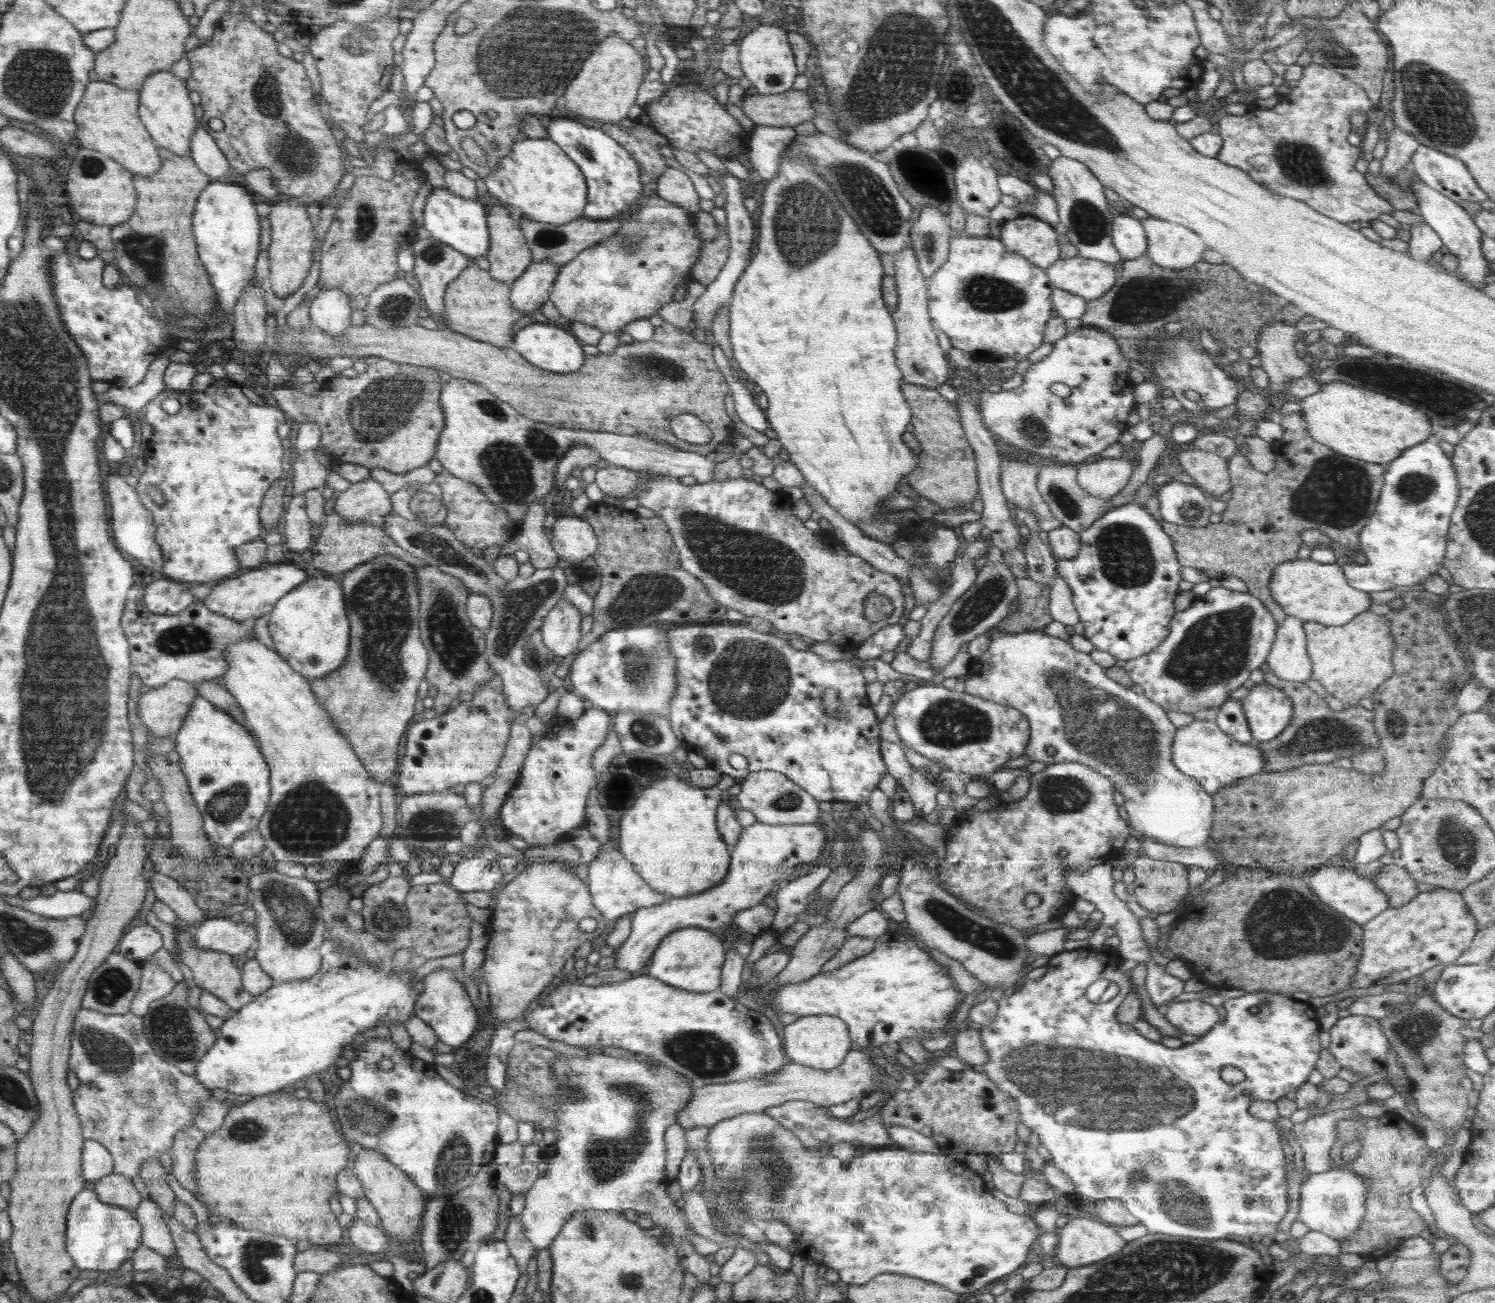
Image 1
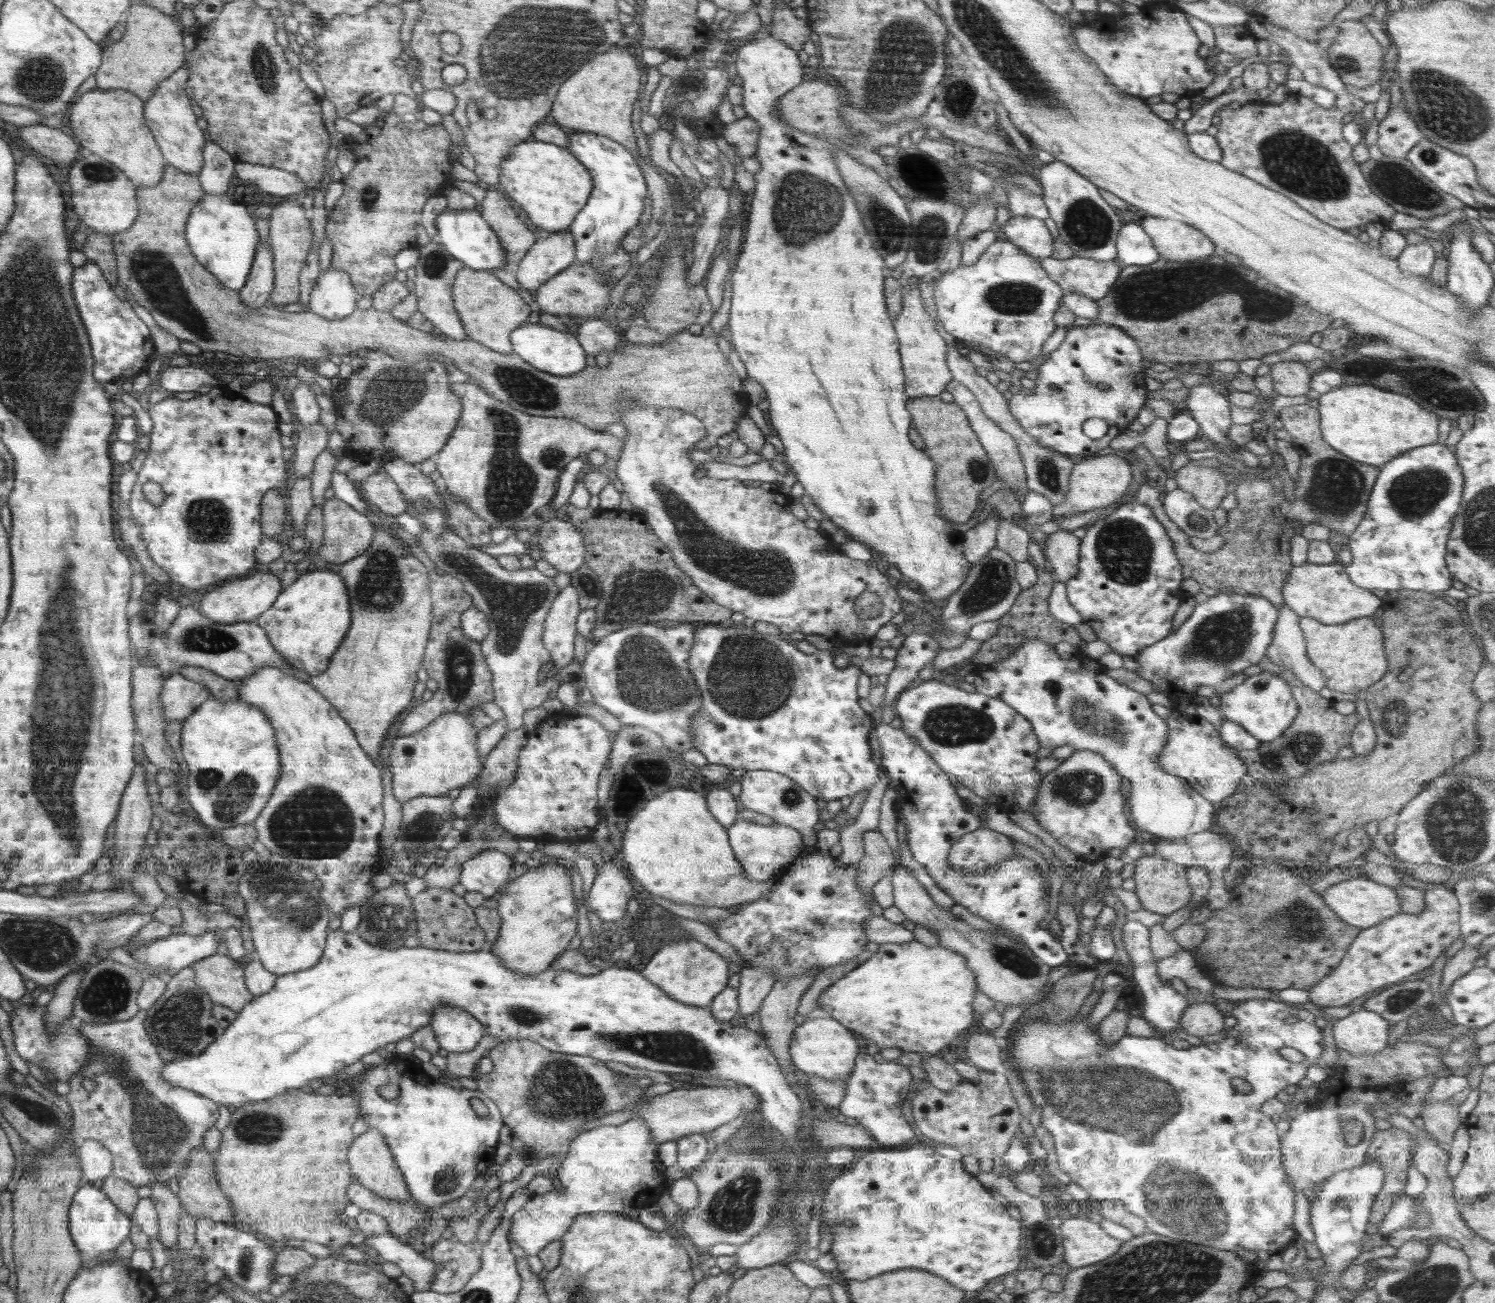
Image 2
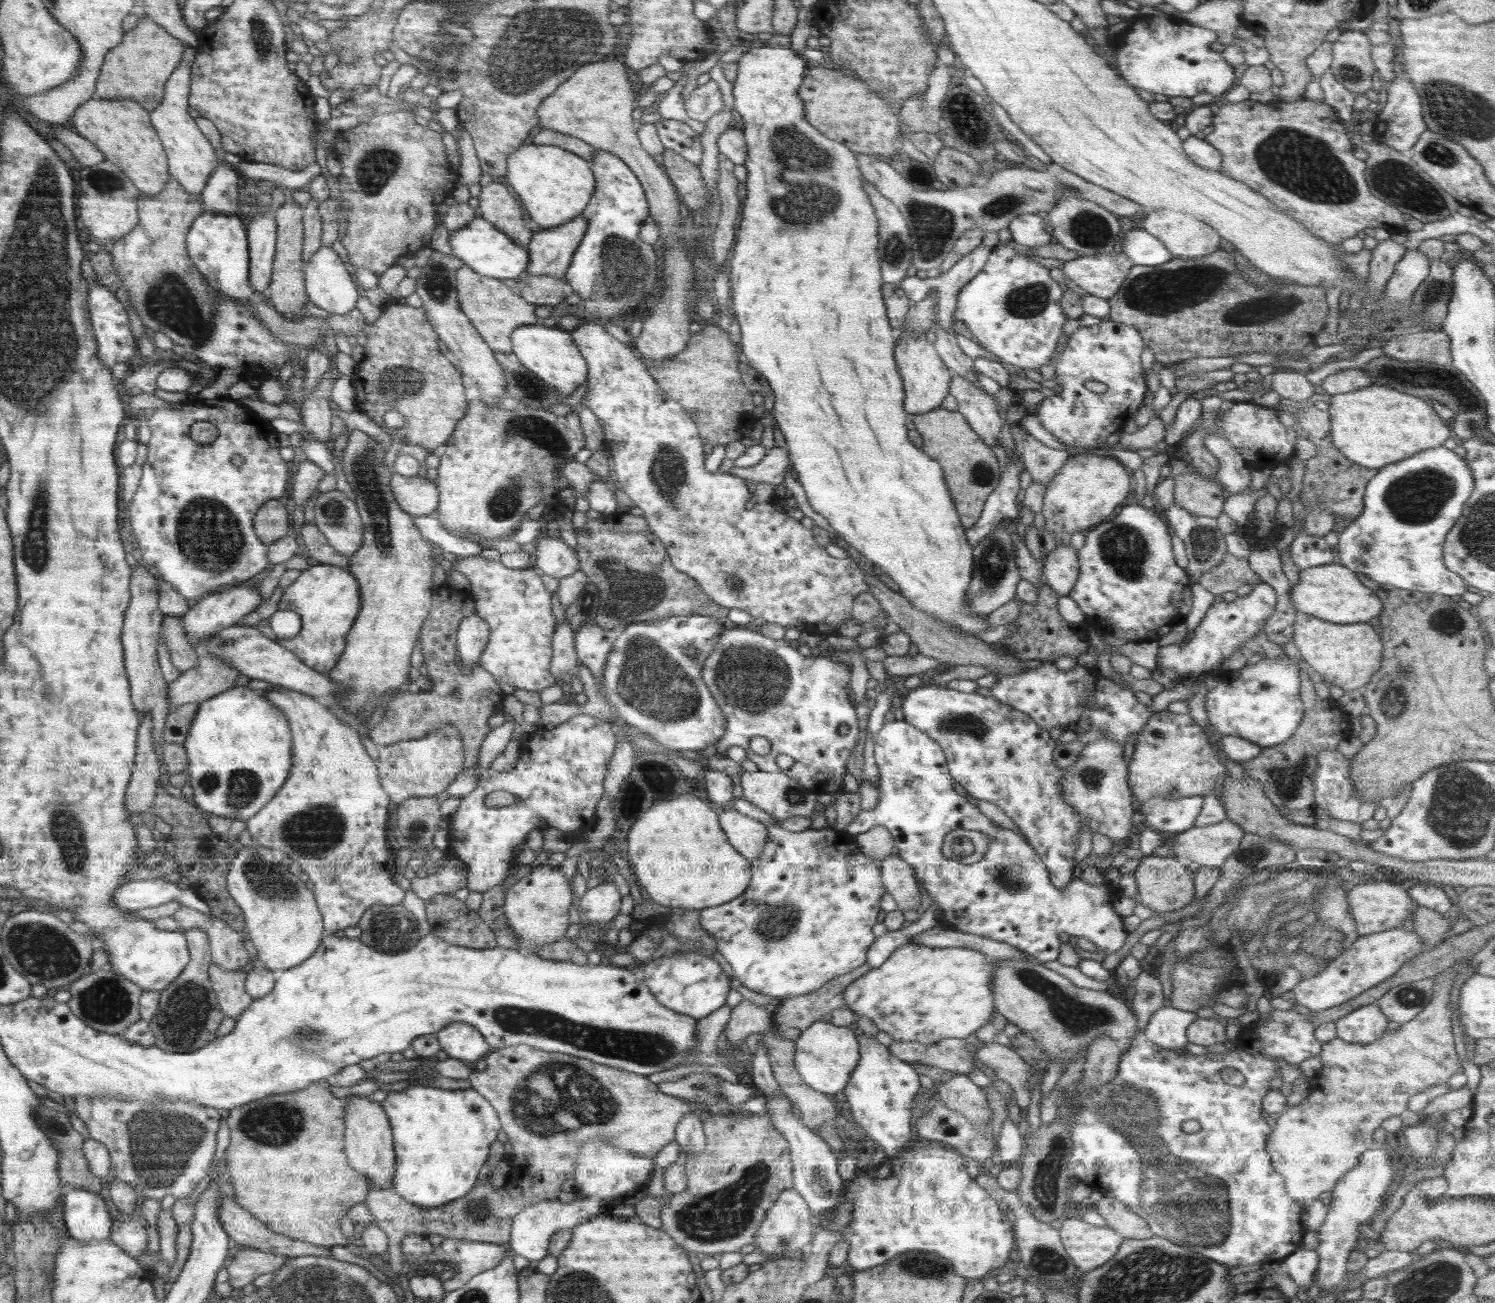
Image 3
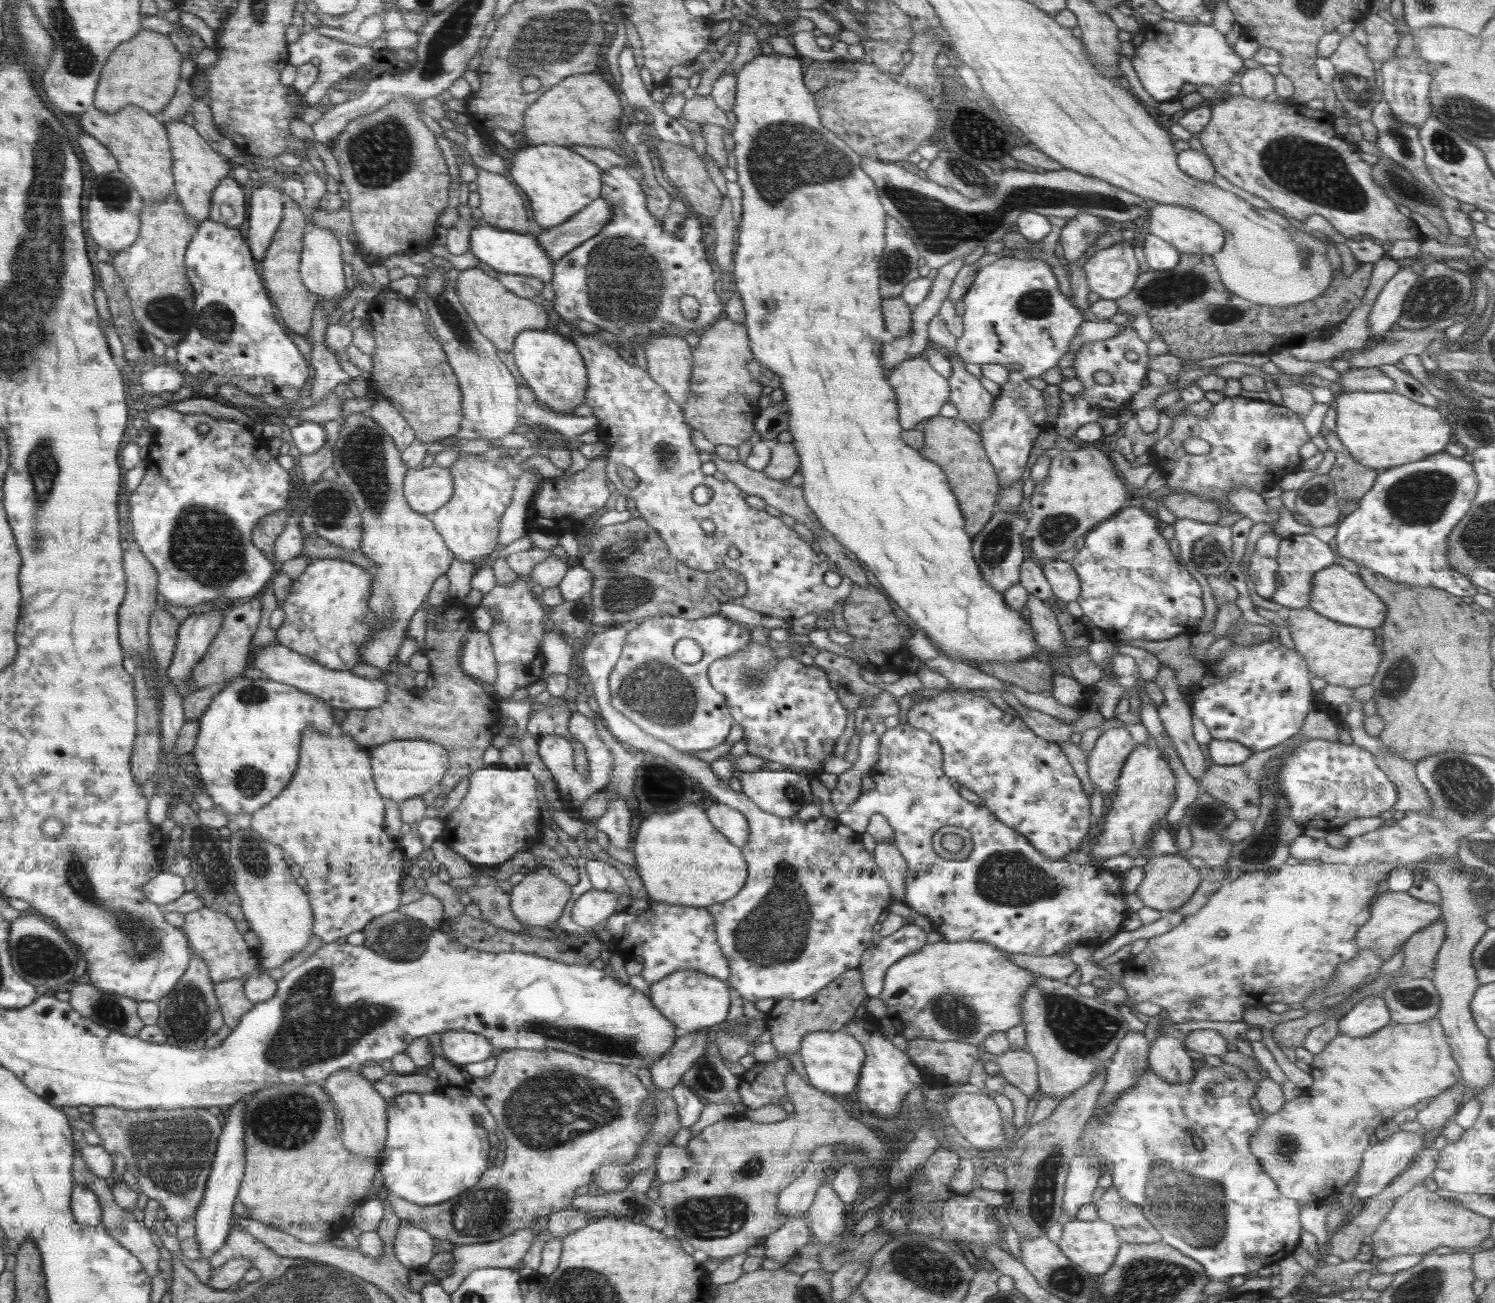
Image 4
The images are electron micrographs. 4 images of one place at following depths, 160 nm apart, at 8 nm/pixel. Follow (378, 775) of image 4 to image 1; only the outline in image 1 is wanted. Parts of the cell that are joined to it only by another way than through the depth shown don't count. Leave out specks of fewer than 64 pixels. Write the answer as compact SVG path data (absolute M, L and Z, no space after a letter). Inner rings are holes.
M498 674L472 693L470 702L462 702L460 706L432 720L420 717L408 730L406 752L397 772L400 778L398 786L406 796L442 792L454 784L470 784L494 776L502 758L502 750L506 748L506 741L510 737L511 725L518 714L508 707L502 679Z

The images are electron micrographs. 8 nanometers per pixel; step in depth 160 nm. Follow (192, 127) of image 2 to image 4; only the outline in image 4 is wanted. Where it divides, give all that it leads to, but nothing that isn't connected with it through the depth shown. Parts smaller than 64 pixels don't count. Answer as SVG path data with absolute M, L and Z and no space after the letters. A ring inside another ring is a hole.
M174 121L164 123L173 158L172 172L174 179L173 192L179 195L179 201L184 210L199 224L211 220L210 206L211 196L218 183L230 172L230 166L225 156L216 154L204 138L198 136L198 132L188 123Z

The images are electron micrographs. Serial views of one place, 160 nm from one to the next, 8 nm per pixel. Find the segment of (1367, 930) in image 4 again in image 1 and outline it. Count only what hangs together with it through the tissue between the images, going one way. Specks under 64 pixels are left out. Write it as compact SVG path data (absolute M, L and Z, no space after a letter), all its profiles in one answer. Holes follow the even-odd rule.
M1324 864L1306 874L1306 883L1323 903L1359 925L1366 924L1390 907L1388 897L1375 885L1375 882L1360 876L1352 865L1338 867Z

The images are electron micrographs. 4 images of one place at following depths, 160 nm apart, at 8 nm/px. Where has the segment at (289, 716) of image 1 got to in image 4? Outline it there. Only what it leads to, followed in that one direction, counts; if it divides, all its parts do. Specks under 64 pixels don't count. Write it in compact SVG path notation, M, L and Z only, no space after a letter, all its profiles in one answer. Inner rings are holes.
M304 728L294 778L270 804L251 814L251 829L290 855L300 866L300 874L307 880L305 889L314 917L313 934L324 943L360 933L376 917L400 907L400 880L404 878L406 857L384 832L385 798L376 792L375 780L372 780L374 772L370 770L371 758L358 750L358 743L338 729L322 734L314 728Z

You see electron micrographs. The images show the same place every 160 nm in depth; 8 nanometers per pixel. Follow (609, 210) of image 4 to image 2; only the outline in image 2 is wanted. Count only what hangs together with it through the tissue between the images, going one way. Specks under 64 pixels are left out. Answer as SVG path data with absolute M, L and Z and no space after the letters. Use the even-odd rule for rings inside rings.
M556 232L540 239L515 270L518 284L531 294L538 291L555 274L563 273L578 259L577 248L571 232Z

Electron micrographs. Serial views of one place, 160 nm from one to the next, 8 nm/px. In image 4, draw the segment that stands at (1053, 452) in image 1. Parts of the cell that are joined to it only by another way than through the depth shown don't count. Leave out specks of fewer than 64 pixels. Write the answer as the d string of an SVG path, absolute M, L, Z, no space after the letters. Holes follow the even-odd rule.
M1125 327L1123 331L1117 332L1114 336L1106 340L1086 342L1075 351L1076 360L1072 368L1076 373L1076 379L1082 382L1085 391L1077 393L1073 399L1062 403L1059 409L1058 418L1052 427L1060 436L1070 438L1076 434L1076 430L1088 422L1098 422L1101 424L1106 418L1116 416L1103 412L1104 408L1116 408L1118 412L1126 407L1131 398L1141 389L1141 382L1147 377L1148 349L1146 342L1138 337L1138 333L1132 327ZM1128 352L1138 354L1138 360L1132 362L1126 358ZM1104 371L1114 379L1111 384L1102 385L1094 380L1094 373Z

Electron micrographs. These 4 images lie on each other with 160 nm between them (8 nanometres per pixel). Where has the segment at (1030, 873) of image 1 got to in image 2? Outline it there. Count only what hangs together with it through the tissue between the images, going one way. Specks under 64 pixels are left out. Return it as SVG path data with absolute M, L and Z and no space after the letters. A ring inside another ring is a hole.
M1075 751L1056 770L1044 774L1035 800L1035 819L1040 826L1054 837L1059 848L1070 850L1084 862L1102 861L1110 849L1125 850L1132 845L1137 830L1128 825L1124 814L1127 797L1122 794L1124 778L1104 760L1101 754L1092 751ZM983 826L973 831L964 834L956 843L949 846L947 862L950 868L961 870L963 874L983 874L991 866L1017 856L1014 846L1011 845L1011 840L1004 834Z

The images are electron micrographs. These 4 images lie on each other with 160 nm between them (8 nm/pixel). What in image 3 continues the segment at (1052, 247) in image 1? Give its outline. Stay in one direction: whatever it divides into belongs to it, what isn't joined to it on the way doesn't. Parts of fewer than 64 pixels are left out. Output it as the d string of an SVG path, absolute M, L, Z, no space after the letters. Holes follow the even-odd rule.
M1022 214L1010 222L1008 230L1015 243L1027 247L1046 247L1051 243L1051 229L1047 221L1036 214Z

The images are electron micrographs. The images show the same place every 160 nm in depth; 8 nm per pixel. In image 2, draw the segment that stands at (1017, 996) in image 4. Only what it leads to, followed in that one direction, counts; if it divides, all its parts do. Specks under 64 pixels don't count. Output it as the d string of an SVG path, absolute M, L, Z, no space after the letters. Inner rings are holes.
M915 940L900 944L879 944L878 950L868 958L866 962L863 962L859 967L851 970L845 977L842 977L837 981L838 982L834 982L823 995L818 997L817 1004L819 1004L819 1008L832 1014L834 1020L843 1024L848 1030L852 1030L862 1042L872 1040L872 1042L880 1049L900 1048L901 1050L908 1052L922 1052L924 1054L934 1055L938 1053L941 1048L944 1048L944 1046L948 1046L956 1036L961 1036L963 1032L966 1032L964 1030L968 1029L972 1024L978 1023L977 1020L974 1020L974 1015L972 1014L972 1012L974 1012L972 1001L978 990L975 974L967 967L965 958L961 954L958 954L949 948L942 947L940 944L935 947L927 947Z

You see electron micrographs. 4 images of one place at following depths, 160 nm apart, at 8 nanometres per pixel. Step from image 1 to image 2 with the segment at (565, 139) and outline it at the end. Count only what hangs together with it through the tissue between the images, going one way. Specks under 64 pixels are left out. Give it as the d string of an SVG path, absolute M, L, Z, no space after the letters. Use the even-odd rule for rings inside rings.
M570 132L566 149L587 167L594 178L594 190L570 227L578 244L577 260L600 272L628 265L630 253L623 248L623 238L636 228L644 210L644 196L648 194L646 178L634 160L634 153L615 139L584 132Z

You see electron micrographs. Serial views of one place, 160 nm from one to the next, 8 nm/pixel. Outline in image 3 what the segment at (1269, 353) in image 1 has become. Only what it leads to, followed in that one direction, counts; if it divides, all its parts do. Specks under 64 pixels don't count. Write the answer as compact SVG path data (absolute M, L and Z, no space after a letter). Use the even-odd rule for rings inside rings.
M1279 370L1268 378L1269 389L1278 392L1282 398L1288 398L1298 403L1308 403L1318 389L1312 385L1304 374L1293 370Z

